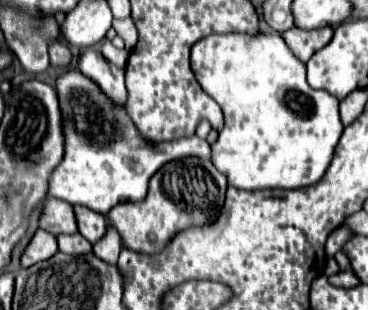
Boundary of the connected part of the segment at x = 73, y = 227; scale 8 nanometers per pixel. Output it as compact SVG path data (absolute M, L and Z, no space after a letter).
M45 197L41 215L39 215L39 227L59 235L59 233L77 233L77 223L73 217L73 207L61 199Z

